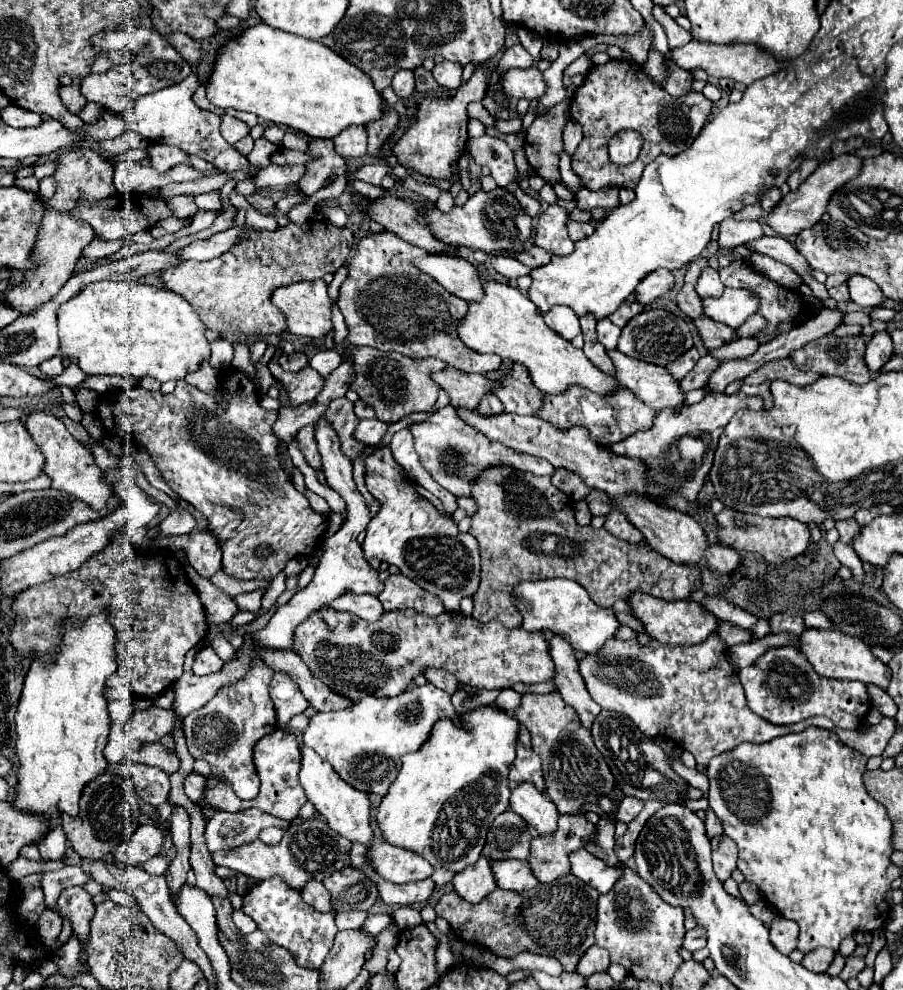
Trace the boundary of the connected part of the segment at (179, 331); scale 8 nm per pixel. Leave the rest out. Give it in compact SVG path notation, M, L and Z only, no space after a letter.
M95 282L87 284L77 296L63 302L57 312L61 354L69 356L79 364L85 374L95 376L123 376L141 378L153 376L159 382L183 380L189 372L195 372L201 360L209 358L209 342L205 340L203 322L195 316L195 310L183 296L173 294L165 288L157 288L143 282Z

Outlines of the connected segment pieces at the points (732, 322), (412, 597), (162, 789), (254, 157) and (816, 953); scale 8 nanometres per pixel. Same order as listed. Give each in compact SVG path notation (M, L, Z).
M725 288L721 298L711 298L705 296L701 298L703 304L703 314L711 320L723 322L729 328L739 328L751 314L757 312L759 298L751 296L747 290L735 290L735 288Z
M391 574L385 580L385 590L379 594L379 602L383 604L383 608L387 608L387 612L405 608L413 608L427 616L437 616L445 612L441 600L419 588L415 582L407 580L403 574Z
M121 762L115 766L107 766L107 772L113 776L127 778L133 784L135 794L151 806L161 806L169 798L169 790L171 790L169 776L165 772L159 772L159 768Z
M259 138L259 140L255 140L255 148L253 148L253 152L247 156L247 160L249 160L253 166L265 168L265 166L269 166L269 158L271 158L271 154L273 154L275 150L277 150L275 144L271 144L271 142L265 140L265 138Z
M815 948L805 954L801 964L807 966L811 972L825 972L829 968L833 956L835 956L835 952L831 948Z

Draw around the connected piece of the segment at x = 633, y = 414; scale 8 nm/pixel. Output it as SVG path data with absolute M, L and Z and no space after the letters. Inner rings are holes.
M617 382L617 392L611 392L605 396L579 388L579 386L571 386L561 394L545 394L543 406L539 408L539 412L535 412L535 416L547 420L551 426L555 426L559 430L565 430L571 426L585 426L589 430L589 436L593 442L611 446L639 430L651 428L651 424L655 420L655 410L649 408L647 404L643 404L641 400L637 400L633 392L629 392L625 386L621 386Z

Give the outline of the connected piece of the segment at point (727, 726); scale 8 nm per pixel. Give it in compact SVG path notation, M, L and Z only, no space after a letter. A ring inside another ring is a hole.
M711 634L703 642L691 646L661 646L659 642L649 642L643 646L637 640L613 638L607 640L599 652L591 652L583 660L579 660L579 674L585 682L587 692L603 710L613 710L629 716L637 724L637 728L649 738L673 734L673 742L691 752L699 766L707 766L713 756L731 750L741 742L761 744L777 736L803 732L809 726L821 726L831 732L837 730L835 724L825 716L807 718L791 726L773 726L771 722L755 716L755 712L751 712L747 706L743 686L737 678L735 668L727 660L727 646L719 638L719 634Z

